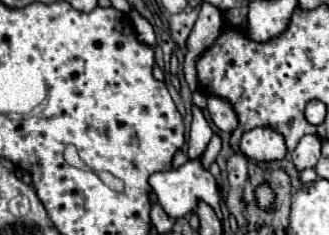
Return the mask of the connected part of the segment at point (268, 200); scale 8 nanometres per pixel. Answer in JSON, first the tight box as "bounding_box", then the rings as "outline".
{"bounding_box":[256,184,274,208],"outline":[[[262,184],[262,186],[256,190],[256,198],[258,198],[258,204],[260,204],[262,208],[268,208],[268,206],[272,204],[272,200],[274,200],[274,194],[272,194],[272,190],[270,190],[266,184]]]}

